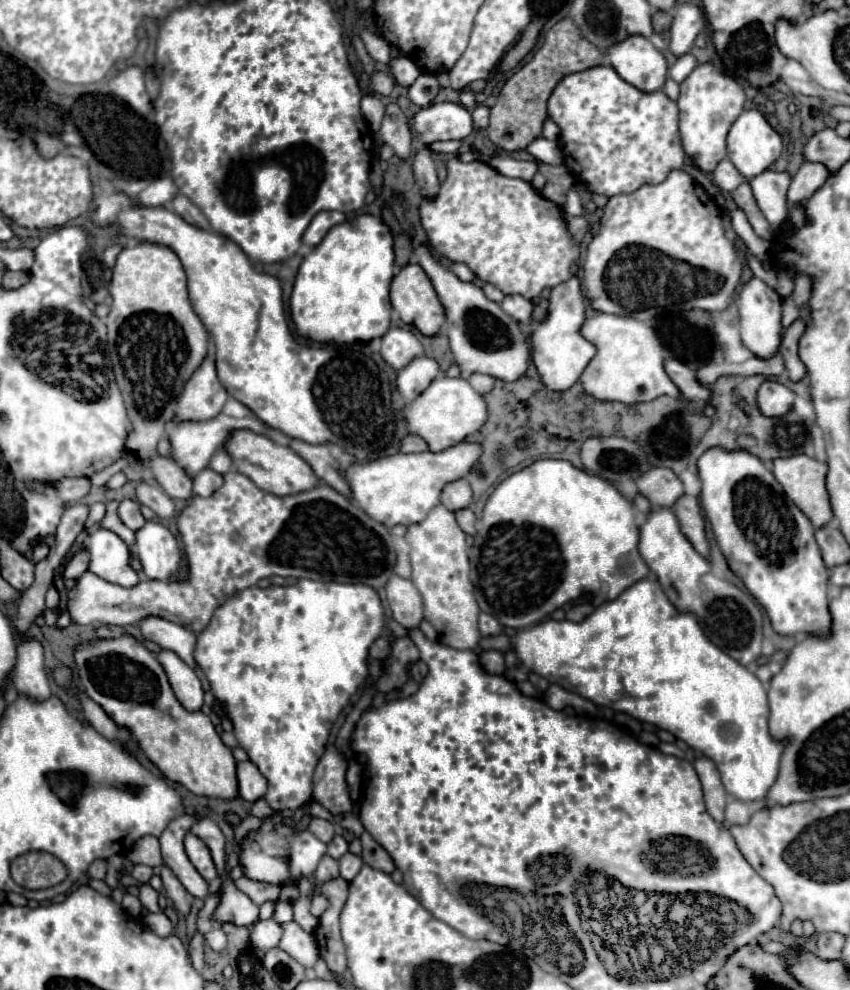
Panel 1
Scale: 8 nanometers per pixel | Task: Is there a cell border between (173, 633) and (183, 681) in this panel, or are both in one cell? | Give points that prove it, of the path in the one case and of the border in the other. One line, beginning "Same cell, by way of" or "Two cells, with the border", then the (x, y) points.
Two cells, with the border (162, 649), (175, 652), (178, 656), (180, 656), (181, 659), (184, 659), (184, 662), (188, 664), (190, 668), (194, 669)

